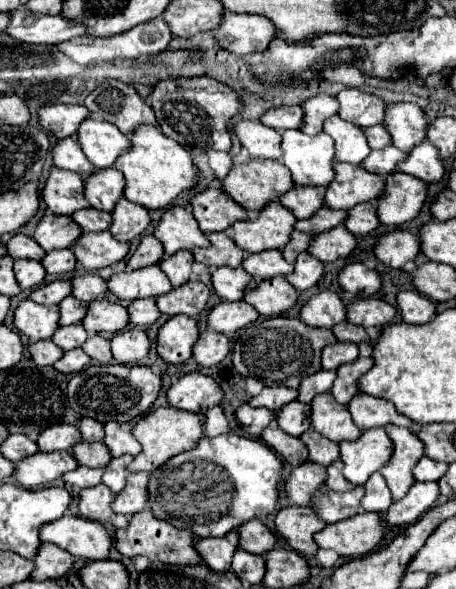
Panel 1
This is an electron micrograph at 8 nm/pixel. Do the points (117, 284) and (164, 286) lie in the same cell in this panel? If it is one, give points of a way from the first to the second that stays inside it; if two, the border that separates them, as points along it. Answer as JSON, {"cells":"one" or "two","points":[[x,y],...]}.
{"cells":"one","points":[[141,278]]}

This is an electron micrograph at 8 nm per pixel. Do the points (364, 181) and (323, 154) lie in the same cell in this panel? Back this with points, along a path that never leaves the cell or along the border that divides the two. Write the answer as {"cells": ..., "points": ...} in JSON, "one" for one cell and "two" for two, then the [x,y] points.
{"cells":"two","points":[[325,187],[327,187],[327,185],[330,184],[330,182],[333,180],[334,171],[332,166],[334,161]]}

